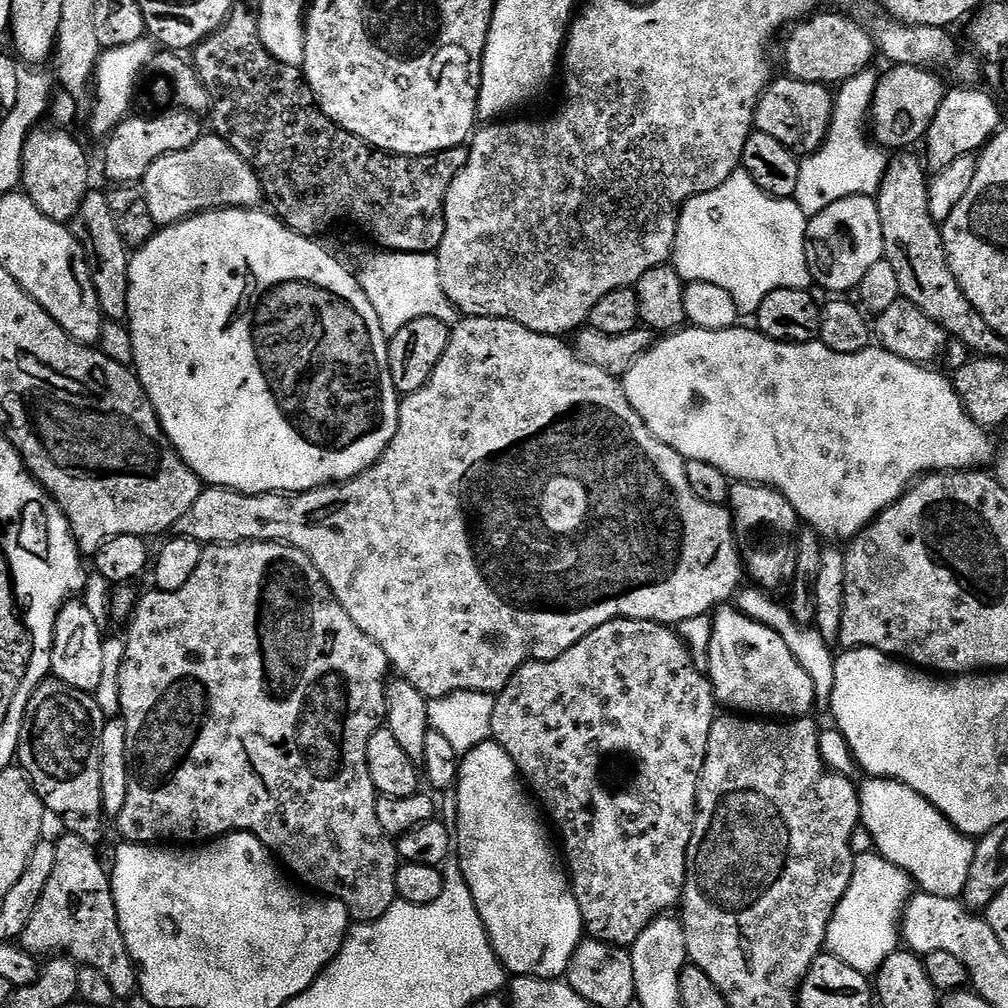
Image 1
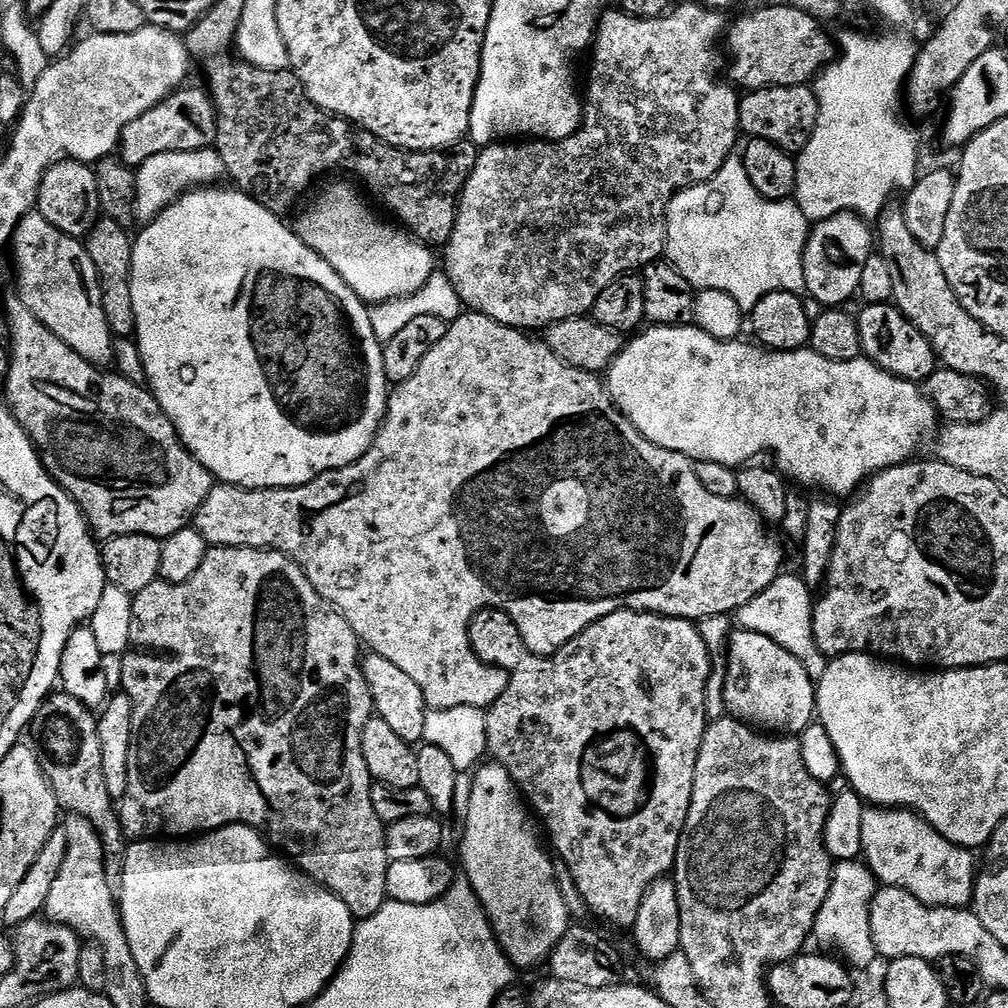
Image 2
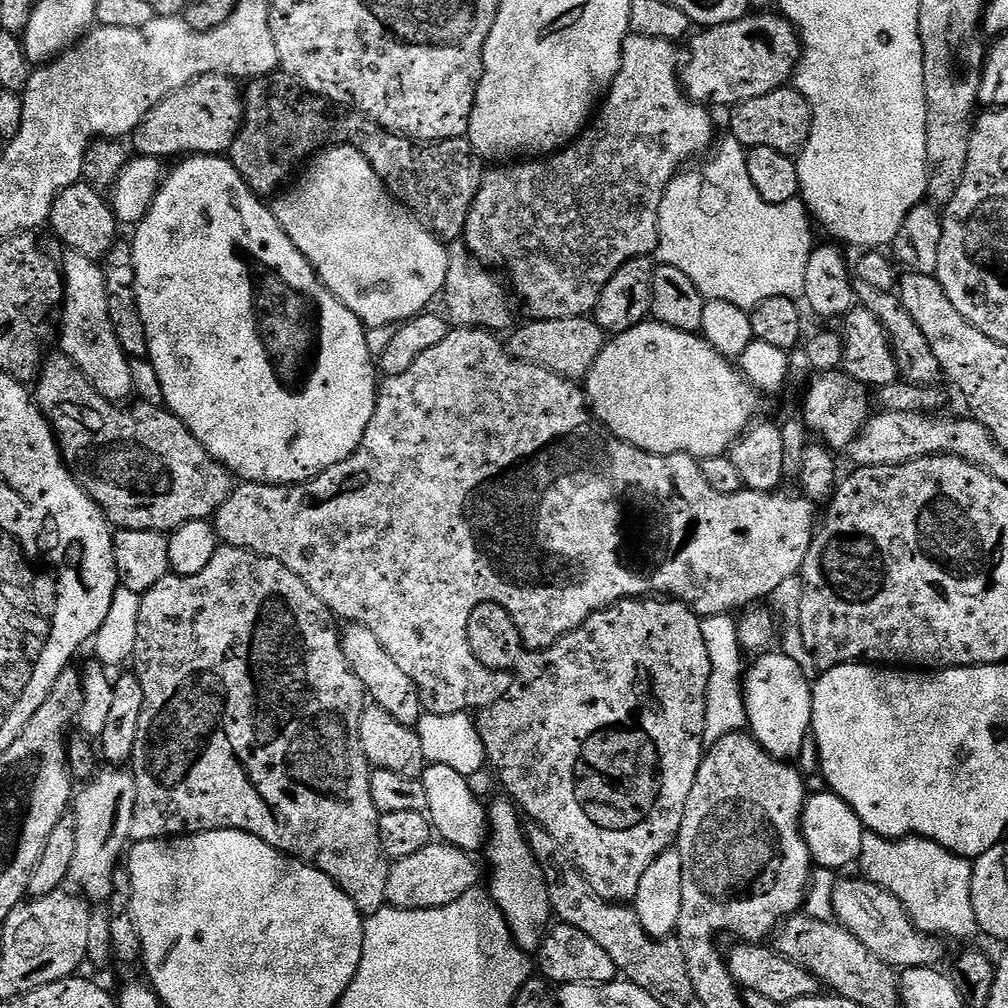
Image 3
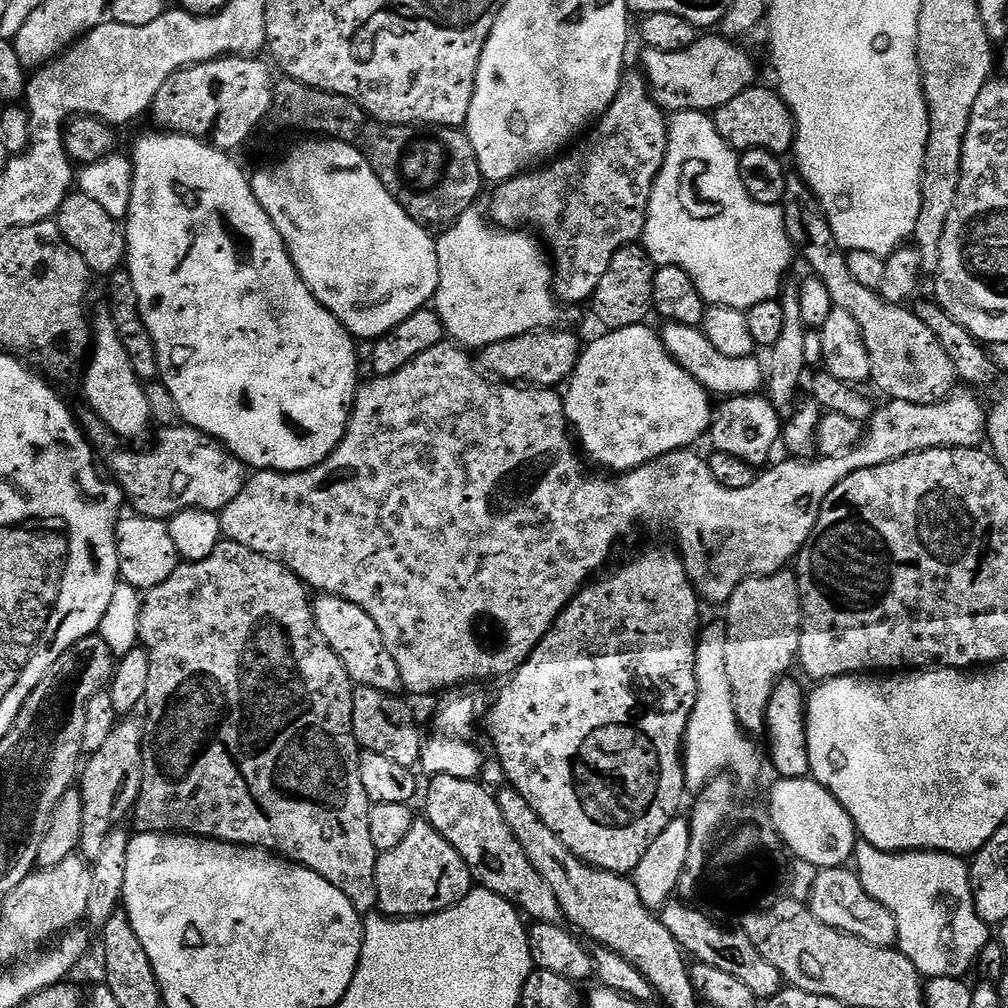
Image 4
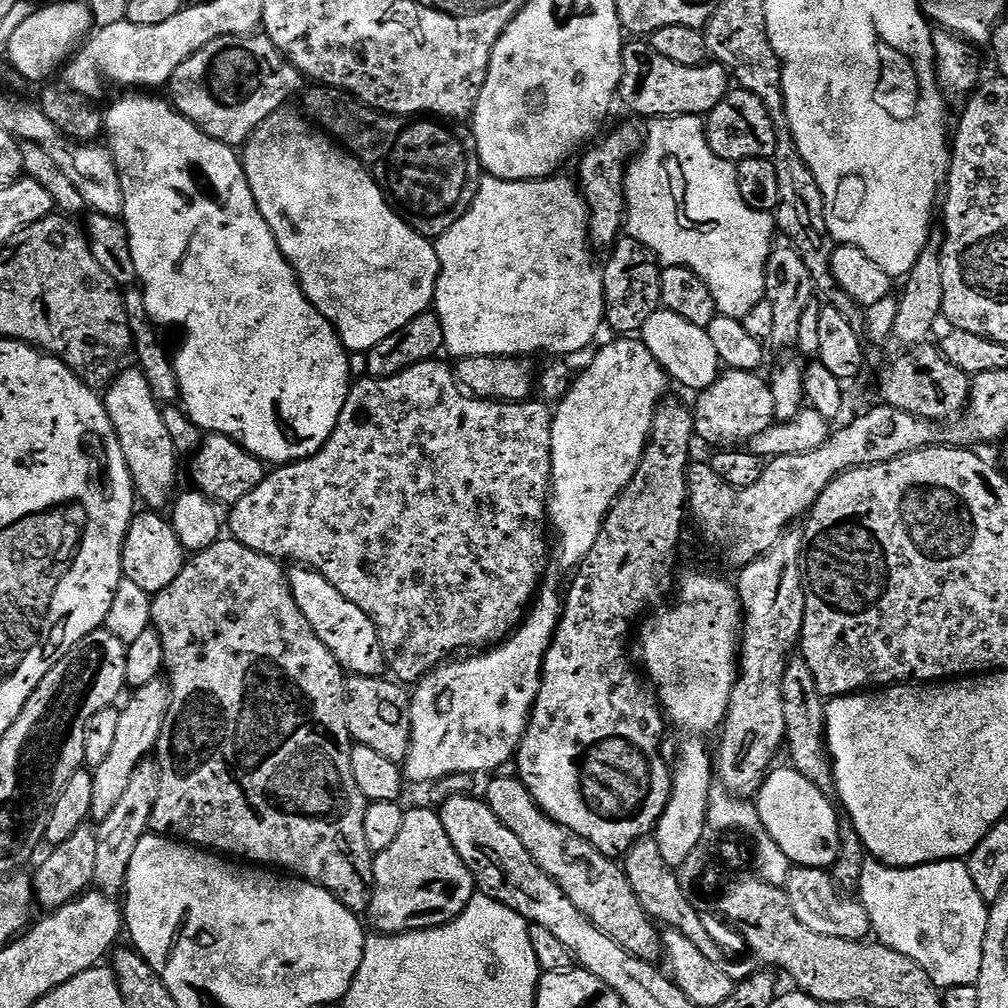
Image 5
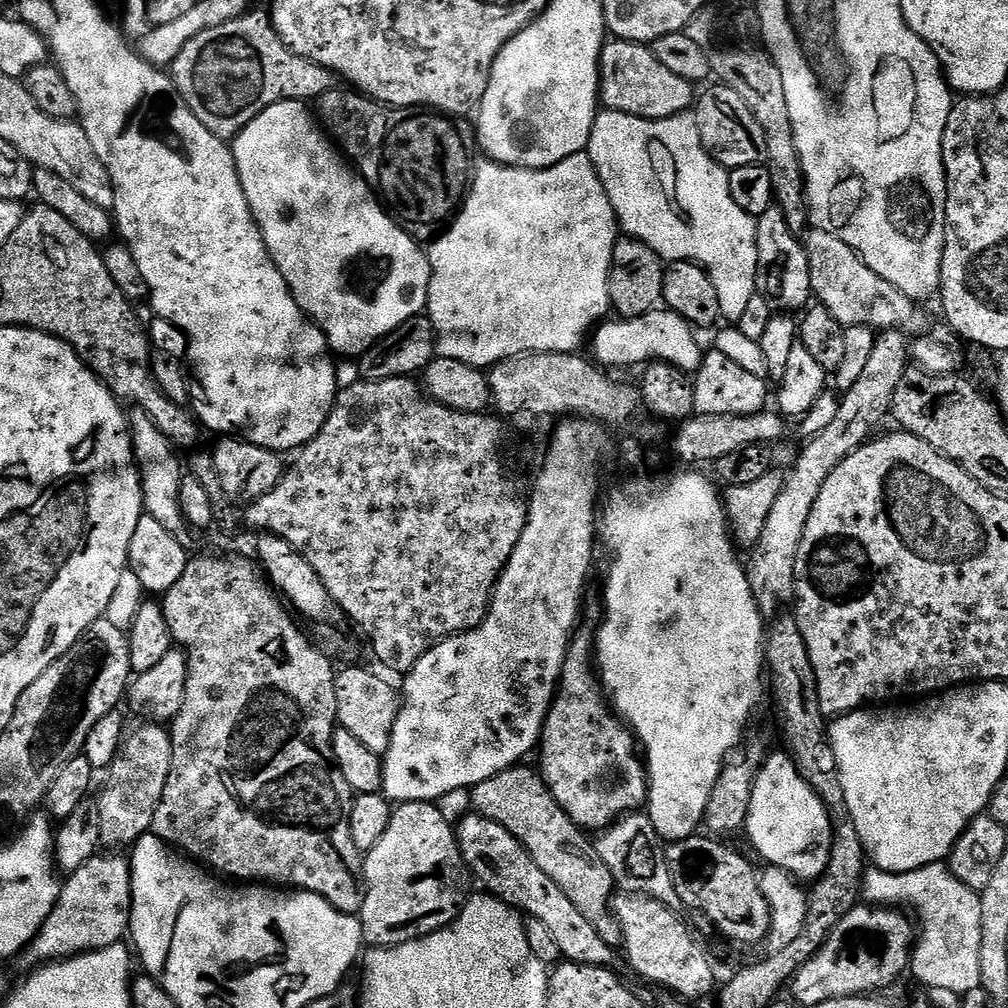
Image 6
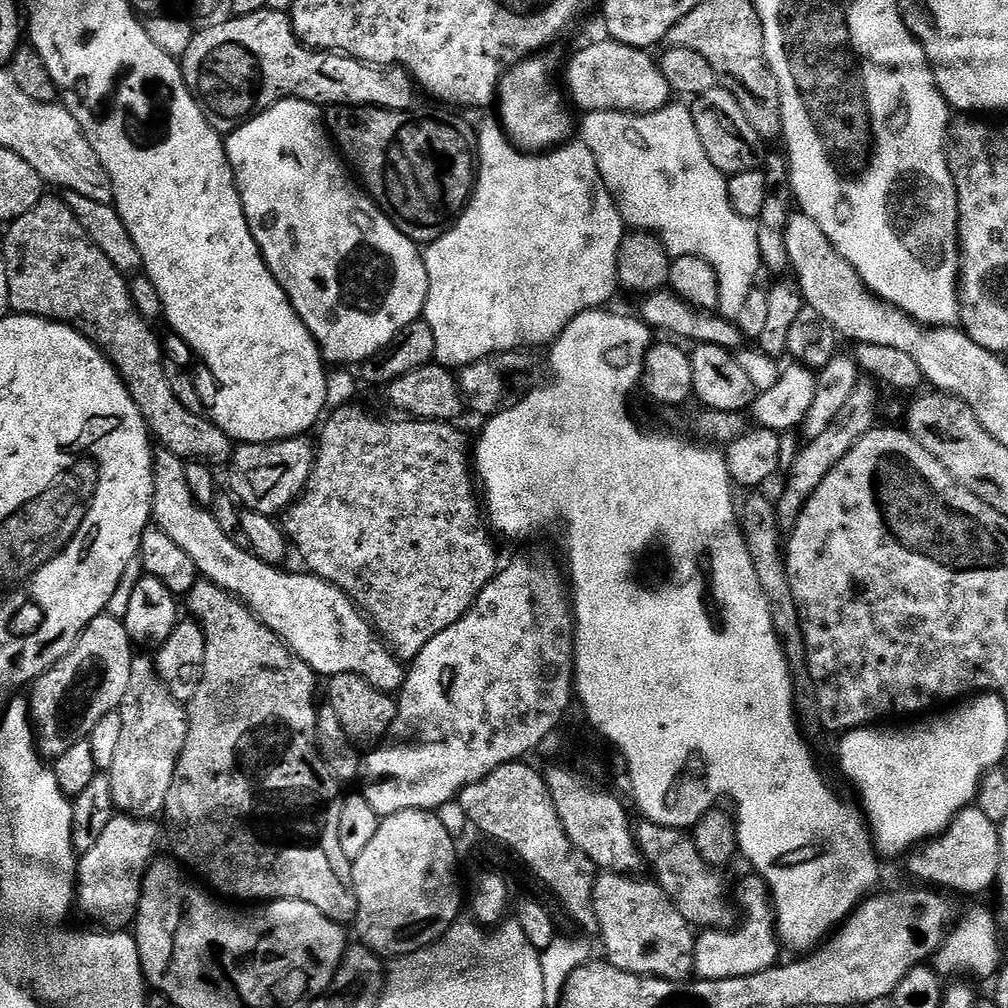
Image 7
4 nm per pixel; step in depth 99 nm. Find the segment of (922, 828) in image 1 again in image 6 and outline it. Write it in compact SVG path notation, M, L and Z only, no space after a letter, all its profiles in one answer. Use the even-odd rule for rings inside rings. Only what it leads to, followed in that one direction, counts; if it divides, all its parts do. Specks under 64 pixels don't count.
M947 863L922 866L909 872L884 872L875 866L864 873L862 896L873 906L891 906L897 910L907 910L913 917L924 919L924 928L919 933L912 953L911 975L916 975L920 984L937 988L940 992L963 994L980 987L980 951L982 950L982 906L980 893L975 892L966 882L962 882Z

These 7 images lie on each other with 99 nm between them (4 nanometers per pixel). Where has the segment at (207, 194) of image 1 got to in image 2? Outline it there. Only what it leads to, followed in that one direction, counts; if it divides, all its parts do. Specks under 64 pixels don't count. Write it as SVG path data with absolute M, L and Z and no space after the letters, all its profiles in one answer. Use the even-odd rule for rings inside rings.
M215 147L199 148L189 152L171 152L154 154L147 162L135 169L136 174L136 220L141 225L149 224L162 210L166 210L174 201L183 198L186 193L205 186L216 186L225 179L224 163Z

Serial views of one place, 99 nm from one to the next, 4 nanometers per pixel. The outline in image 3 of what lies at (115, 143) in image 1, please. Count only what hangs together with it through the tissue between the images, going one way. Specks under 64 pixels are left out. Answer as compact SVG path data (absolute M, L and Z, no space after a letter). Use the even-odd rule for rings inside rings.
M209 74L199 76L191 80L186 86L174 90L162 102L158 102L142 118L142 122L136 131L131 133L131 147L135 155L154 156L176 156L175 158L187 158L193 154L198 156L218 156L227 153L232 147L234 138L240 132L240 126L244 120L244 97L242 88L233 77Z

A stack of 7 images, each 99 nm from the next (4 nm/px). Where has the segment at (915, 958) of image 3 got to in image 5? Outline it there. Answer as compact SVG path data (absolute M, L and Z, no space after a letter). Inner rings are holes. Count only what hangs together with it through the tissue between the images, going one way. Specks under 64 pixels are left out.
M793 867L788 874L786 891L798 922L802 922L802 926L806 926L807 929L814 930L814 934L826 934L830 938L846 938L861 942L869 939L872 920L868 917L867 910L859 899L852 897L851 900L848 897L851 895L838 891L831 871L822 868Z

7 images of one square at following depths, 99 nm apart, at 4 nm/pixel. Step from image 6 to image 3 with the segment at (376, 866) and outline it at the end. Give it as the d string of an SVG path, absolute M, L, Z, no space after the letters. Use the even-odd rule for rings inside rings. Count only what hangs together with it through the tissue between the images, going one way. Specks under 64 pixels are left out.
M433 842L410 858L395 861L387 869L386 901L391 907L406 910L441 908L454 902L464 892L477 887L476 864L471 855L452 844Z

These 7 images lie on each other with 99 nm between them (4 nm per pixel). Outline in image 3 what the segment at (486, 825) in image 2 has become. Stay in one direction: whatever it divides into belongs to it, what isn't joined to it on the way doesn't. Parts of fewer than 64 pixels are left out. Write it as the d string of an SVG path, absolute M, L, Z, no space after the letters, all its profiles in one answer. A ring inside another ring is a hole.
M503 799L494 801L488 808L490 835L486 841L486 853L488 852L488 860L492 863L490 895L506 918L517 946L532 954L543 943L554 913L544 875L530 850L522 824L520 828L521 813L511 799Z

